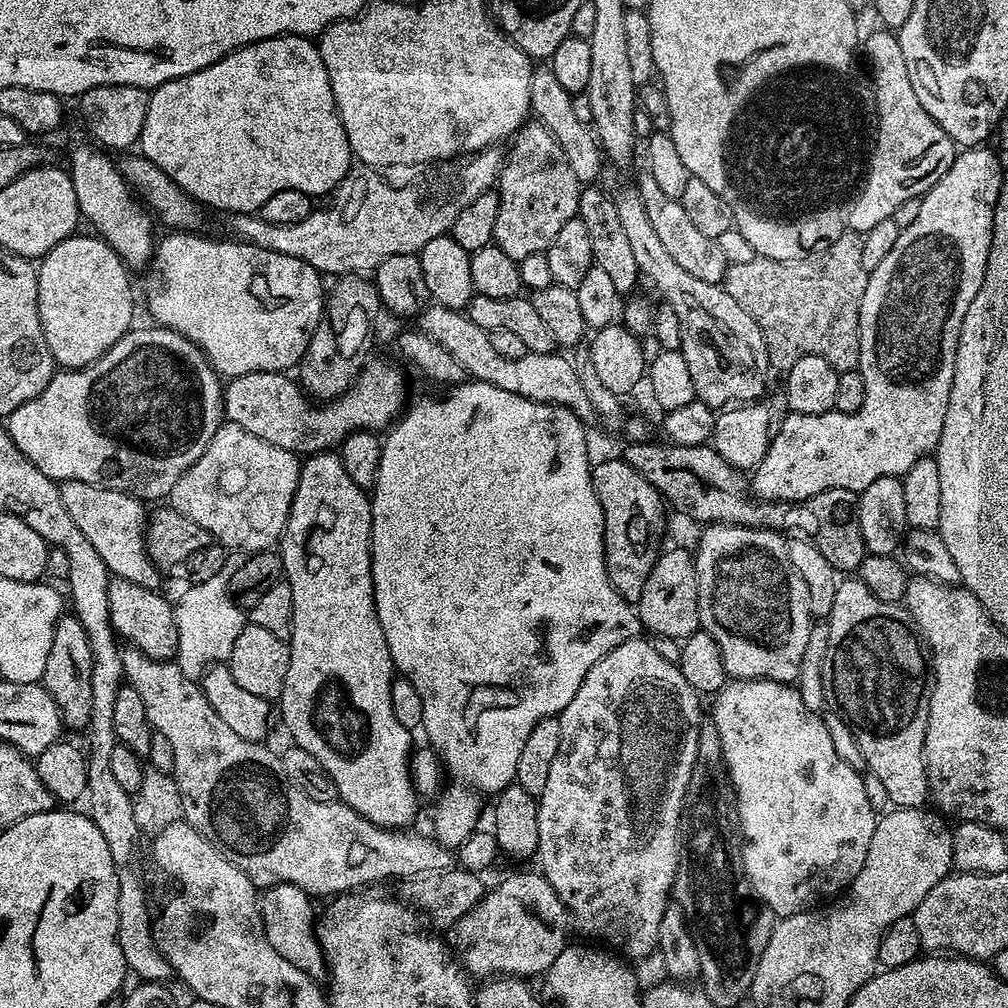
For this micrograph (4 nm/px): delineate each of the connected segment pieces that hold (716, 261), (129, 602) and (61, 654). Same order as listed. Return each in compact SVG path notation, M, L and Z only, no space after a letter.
M647 168L641 169L636 180L634 179L634 186L639 192L639 197L642 198L643 206L646 207L646 216L650 221L650 226L657 233L662 246L669 252L669 255L672 255L674 262L677 262L682 270L689 271L694 278L711 284L720 284L729 263L716 240L706 237L706 234L699 233L691 225L690 218L687 217L686 210L682 209L679 200L666 196Z
M112 576L108 581L106 602L110 606L112 629L125 645L137 648L155 660L172 660L179 648L174 604L160 594L157 589L138 586L138 582L130 582L121 576Z
M75 614L61 616L54 626L54 642L50 642L50 654L46 657L46 670L42 681L44 688L54 698L61 717L72 728L87 729L90 725L90 706L94 706L90 670L92 669L92 651L86 630L78 622Z

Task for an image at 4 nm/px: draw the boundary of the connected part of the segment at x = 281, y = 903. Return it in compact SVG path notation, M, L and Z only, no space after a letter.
M275 884L272 888L263 889L260 901L260 917L266 930L266 938L286 962L298 966L312 980L323 981L326 976L324 951L320 948L320 939L314 927L314 912L308 893L293 884Z

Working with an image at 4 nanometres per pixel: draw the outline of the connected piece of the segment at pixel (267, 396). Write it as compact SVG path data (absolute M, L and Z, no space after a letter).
M369 359L361 368L351 388L336 399L321 404L309 399L299 383L293 377L291 380L291 375L283 372L255 372L234 376L227 381L224 389L224 420L242 426L242 430L250 430L250 434L270 442L270 446L282 446L297 454L315 454L332 450L352 432L379 433L387 429L405 411L404 399L408 396L408 388L404 385L403 374L400 373L401 365L396 364L391 364L388 360Z

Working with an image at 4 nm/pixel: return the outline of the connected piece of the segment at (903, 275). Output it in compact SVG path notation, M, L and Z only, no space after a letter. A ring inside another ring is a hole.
M977 146L974 148L964 148L957 151L954 162L950 166L950 170L946 170L946 174L942 174L942 178L938 178L938 182L931 188L930 191L924 193L920 197L920 205L918 206L918 218L914 218L914 222L910 222L910 226L901 228L898 234L898 242L894 242L894 250L890 250L890 254L886 254L885 260L878 262L878 266L872 272L868 273L868 281L866 282L866 294L862 294L862 306L860 307L860 317L858 318L858 330L860 331L860 366L859 371L864 373L864 385L866 386L866 398L862 402L862 406L857 412L823 412L822 414L798 414L797 412L789 412L788 417L785 418L785 422L782 424L781 430L779 430L776 436L773 436L768 442L768 449L766 450L766 458L762 458L762 462L751 473L750 476L750 488L752 488L757 497L762 500L775 500L777 502L782 500L805 500L810 498L814 494L822 494L822 490L834 490L835 488L841 488L842 490L850 490L851 492L859 493L862 490L866 490L866 486L870 486L870 482L876 482L878 478L886 478L887 476L899 476L904 477L910 470L910 466L914 466L914 462L918 462L918 458L935 453L936 443L940 440L942 434L942 422L946 422L946 406L950 406L950 386L954 386L954 358L958 354L958 334L962 330L962 318L966 318L966 310L970 306L970 302L974 302L974 294L978 294L978 289L982 287L982 278L986 274L986 262L988 261L988 255L990 254L990 242L992 241L992 219L994 218L994 210L996 209L996 203L998 202L998 194L1000 193L1000 187L1002 182L1006 179L1006 172L1000 165L1001 157L988 149L988 146Z

